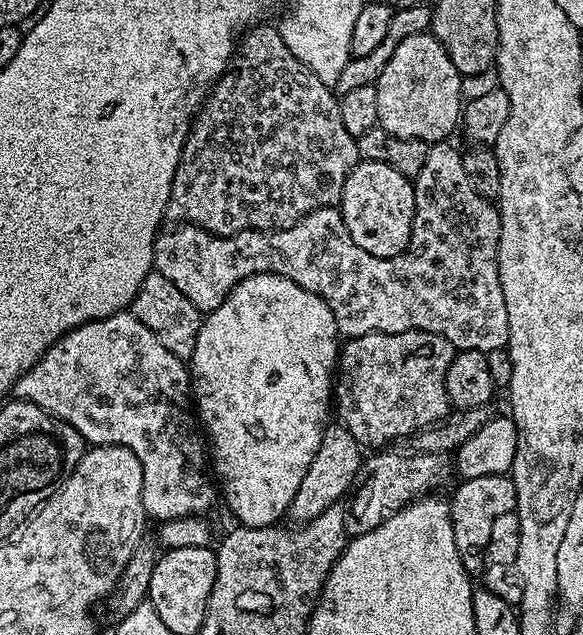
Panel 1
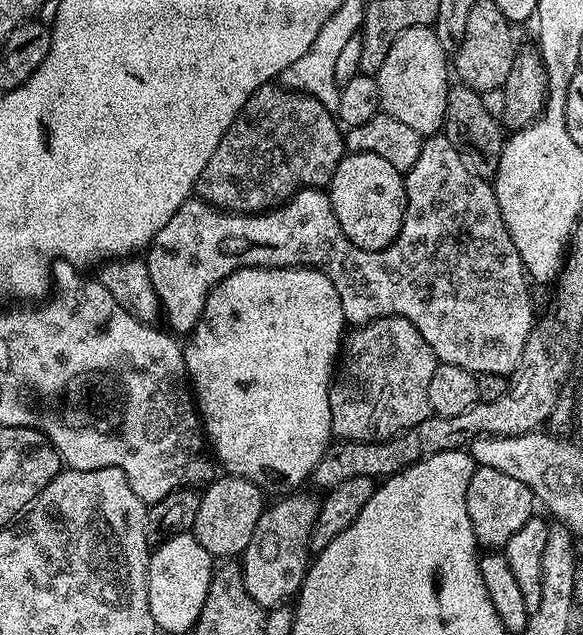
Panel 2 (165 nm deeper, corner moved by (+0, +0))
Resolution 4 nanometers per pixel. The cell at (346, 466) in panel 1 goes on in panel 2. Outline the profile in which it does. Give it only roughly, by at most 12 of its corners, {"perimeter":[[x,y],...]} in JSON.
{"perimeter":[[320,500],[269,503],[242,553],[265,610],[300,591]]}

